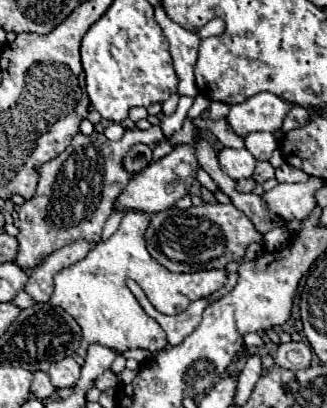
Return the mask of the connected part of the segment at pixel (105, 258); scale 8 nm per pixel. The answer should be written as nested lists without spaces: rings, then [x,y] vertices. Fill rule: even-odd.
[[[129,212],[123,216],[117,232],[109,240],[101,240],[93,244],[89,254],[75,262],[73,266],[61,270],[55,278],[55,292],[49,302],[53,306],[61,306],[73,318],[77,318],[83,340],[81,350],[77,354],[85,356],[89,344],[99,342],[103,346],[113,346],[117,352],[125,352],[131,348],[145,348],[149,352],[161,352],[167,346],[167,336],[163,328],[149,318],[131,290],[127,288],[127,278],[137,280],[137,284],[145,290],[149,302],[161,314],[179,314],[183,312],[193,300],[211,296],[215,290],[227,284],[227,270],[205,270],[205,272],[191,272],[191,274],[175,274],[165,270],[145,248],[145,230],[149,226],[149,214]]]

